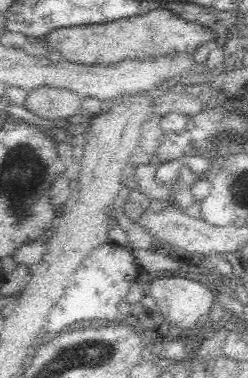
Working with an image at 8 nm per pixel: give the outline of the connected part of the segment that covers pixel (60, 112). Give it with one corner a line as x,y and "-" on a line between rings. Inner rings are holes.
37,86
27,91
24,107
37,117
60,121
79,113
82,100
68,89

